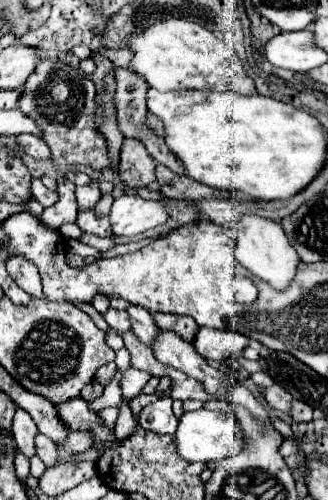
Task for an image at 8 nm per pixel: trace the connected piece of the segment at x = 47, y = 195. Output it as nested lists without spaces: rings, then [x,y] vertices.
[[[33,178],[33,182],[31,182],[31,192],[33,192],[33,196],[37,198],[37,202],[41,202],[43,206],[53,206],[53,204],[59,200],[57,190],[47,190],[39,178]]]

